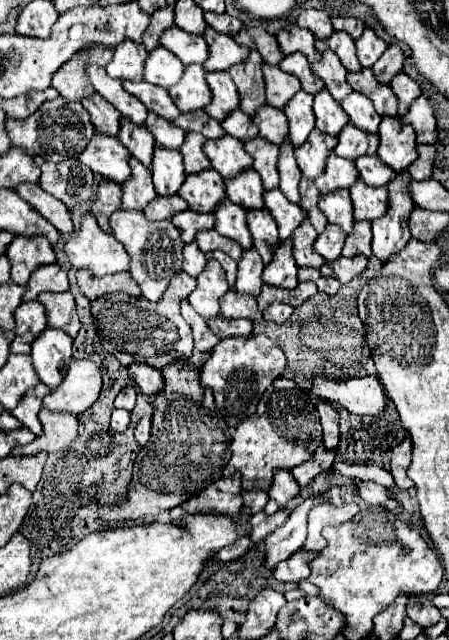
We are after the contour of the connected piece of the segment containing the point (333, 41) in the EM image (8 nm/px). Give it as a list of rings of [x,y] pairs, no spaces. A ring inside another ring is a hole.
[[[334,32],[328,40],[316,40],[316,48],[320,52],[324,52],[324,50],[336,52],[338,58],[340,58],[340,62],[346,66],[348,72],[362,70],[362,66],[358,62],[358,56],[356,56],[354,40],[346,32]]]

